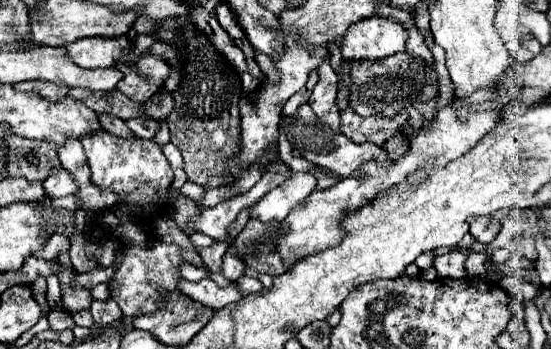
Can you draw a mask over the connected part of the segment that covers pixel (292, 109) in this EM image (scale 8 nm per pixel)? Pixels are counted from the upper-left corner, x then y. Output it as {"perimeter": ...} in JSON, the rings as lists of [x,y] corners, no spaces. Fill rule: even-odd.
{"perimeter":[[[310,71],[310,77],[308,77],[306,85],[300,91],[292,95],[283,106],[283,115],[293,117],[300,106],[308,102],[314,85],[316,85],[316,81],[318,81],[316,77],[318,77],[318,75],[316,75],[316,71]]]}

